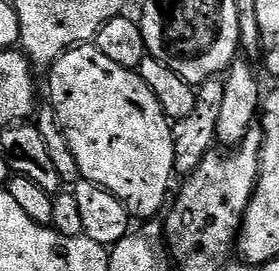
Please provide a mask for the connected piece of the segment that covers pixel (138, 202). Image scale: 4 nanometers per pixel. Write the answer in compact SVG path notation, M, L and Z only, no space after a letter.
M93 44L73 46L66 50L50 66L49 74L49 106L55 121L63 129L73 157L77 160L80 179L97 184L117 196L117 200L121 200L132 219L151 218L159 209L162 211L168 205L169 195L172 193L171 178L176 177L172 123L164 114L157 96L153 96L153 92L145 84L145 80L138 72L121 68L121 64L113 64L113 60L109 60L109 56L105 56L105 52L101 52Z

